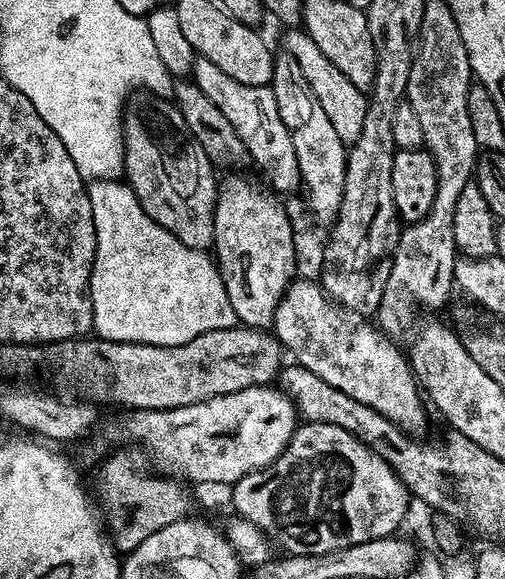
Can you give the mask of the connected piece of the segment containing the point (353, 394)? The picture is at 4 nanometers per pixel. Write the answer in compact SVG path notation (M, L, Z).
M293 280L278 303L272 320L276 340L296 356L293 357L295 364L314 371L318 379L326 379L330 387L338 387L342 395L350 395L350 399L358 399L358 403L366 403L366 407L374 407L378 415L390 419L402 432L420 435L428 425L429 410L422 400L409 358L405 354L403 357L397 344L384 336L375 324L340 308L324 292L323 285L315 280L300 280Z

